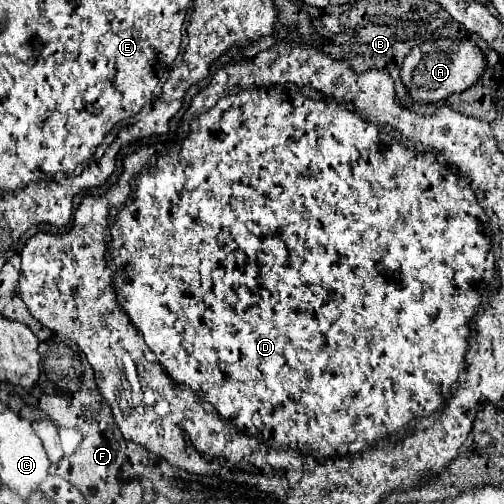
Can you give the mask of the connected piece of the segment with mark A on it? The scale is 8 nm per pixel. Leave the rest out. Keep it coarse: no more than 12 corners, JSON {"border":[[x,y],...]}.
{"border":[[468,38],[414,46],[402,82],[416,102],[464,92],[486,72]]}

